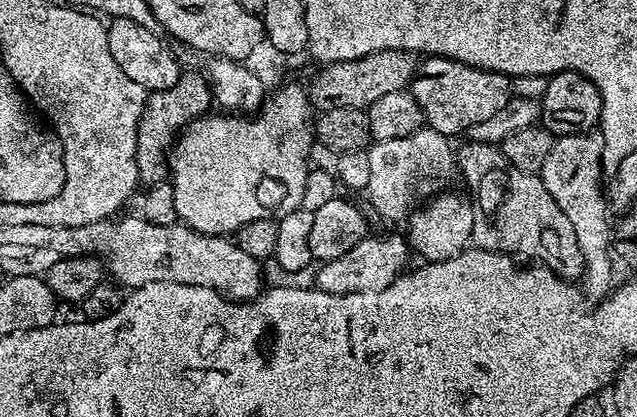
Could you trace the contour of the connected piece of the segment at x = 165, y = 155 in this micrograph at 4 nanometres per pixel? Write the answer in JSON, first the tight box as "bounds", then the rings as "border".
{"bounds":[136,73,214,183],"border":[[[181,73],[178,84],[174,84],[174,88],[149,93],[140,117],[138,136],[136,137],[136,159],[141,183],[163,182],[169,177],[170,151],[178,135],[194,119],[205,117],[213,109],[211,106],[214,106],[212,88],[203,73]]]}

